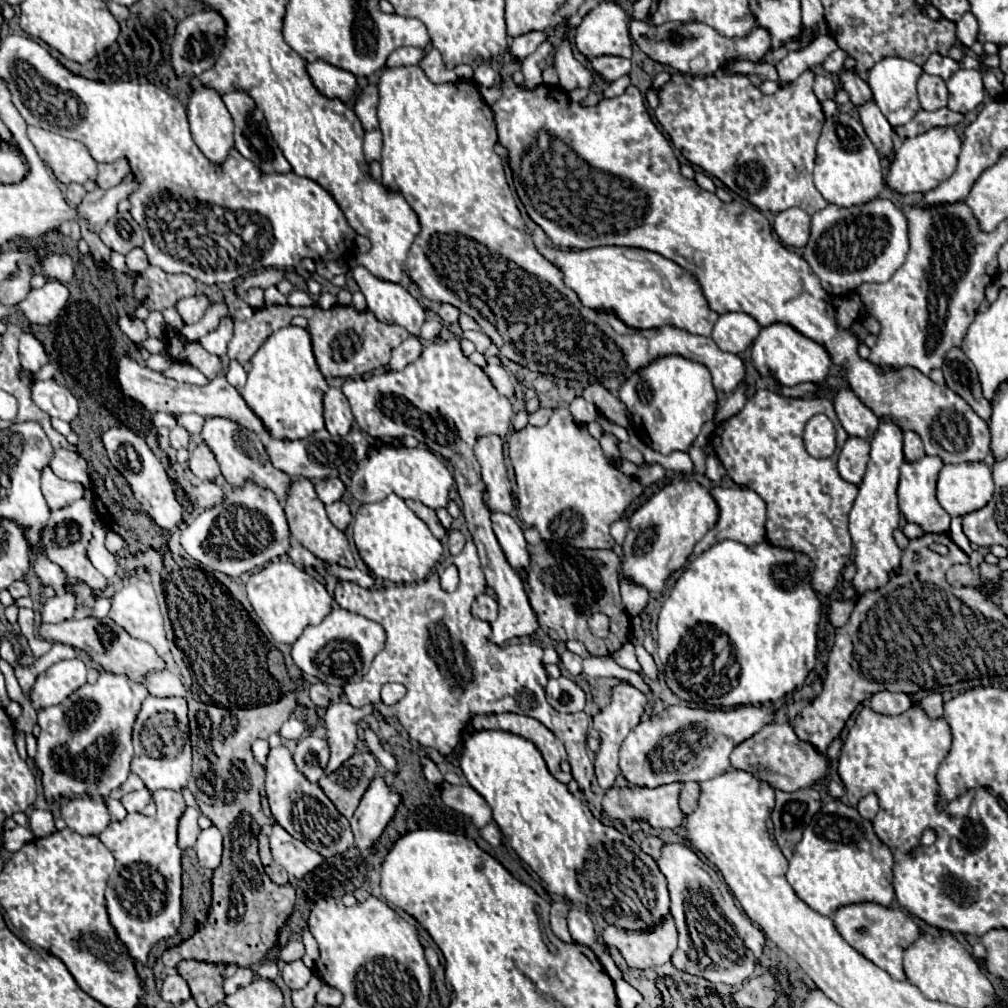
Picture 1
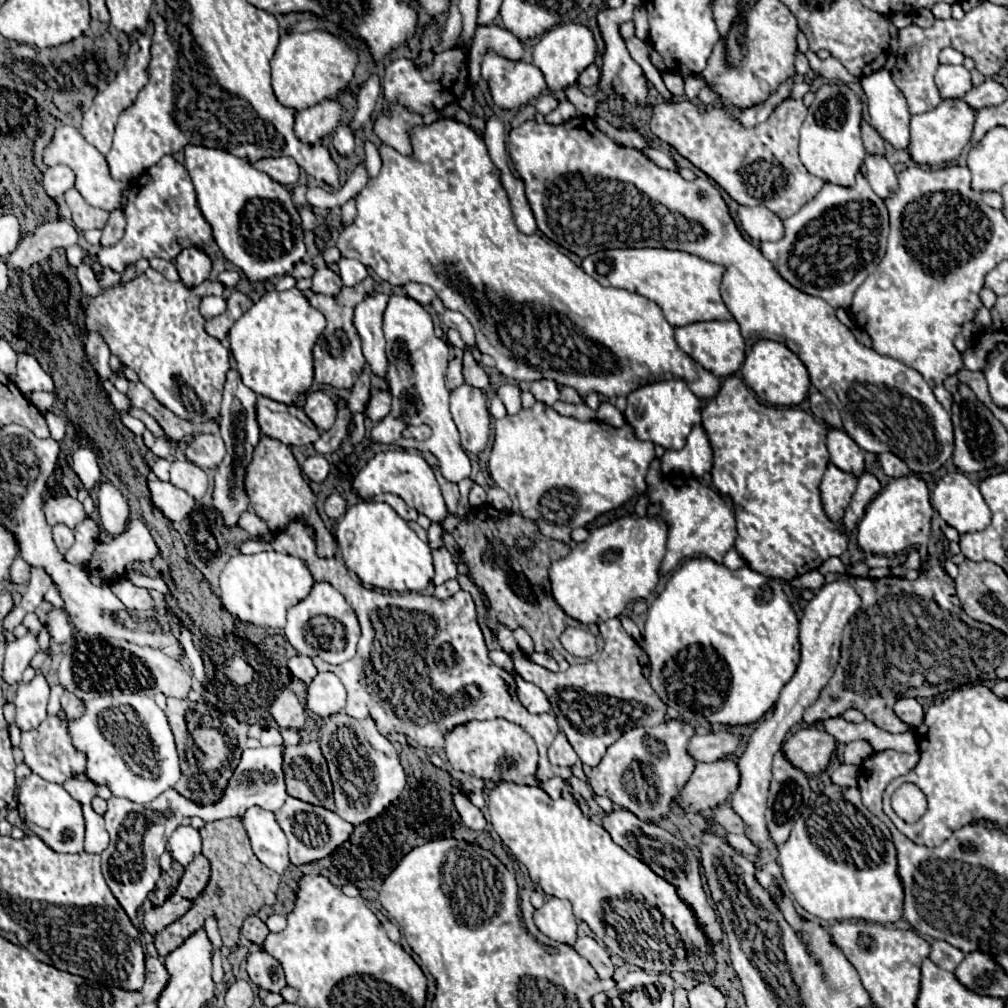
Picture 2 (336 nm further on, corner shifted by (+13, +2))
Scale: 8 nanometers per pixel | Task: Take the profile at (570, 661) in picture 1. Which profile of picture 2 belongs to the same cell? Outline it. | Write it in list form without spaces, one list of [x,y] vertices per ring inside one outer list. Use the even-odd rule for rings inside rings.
[[[533,652],[533,654],[531,654],[531,660],[535,660],[537,664],[545,666],[545,668],[547,668],[547,670],[551,670],[551,672],[557,672],[557,670],[559,670],[557,662],[555,662],[549,654],[539,654],[539,652]]]

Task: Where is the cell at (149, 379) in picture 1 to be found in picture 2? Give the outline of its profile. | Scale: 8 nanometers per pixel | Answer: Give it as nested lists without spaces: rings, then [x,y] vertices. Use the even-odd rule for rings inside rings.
[[[259,396],[255,412],[263,436],[275,438],[287,446],[303,446],[313,442],[313,422],[305,416],[302,408]]]

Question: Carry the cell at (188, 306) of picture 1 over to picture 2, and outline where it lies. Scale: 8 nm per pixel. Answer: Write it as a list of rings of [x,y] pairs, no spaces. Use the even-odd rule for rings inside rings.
[[[197,248],[183,250],[177,256],[175,266],[177,266],[181,282],[187,288],[193,288],[193,286],[199,286],[201,282],[205,282],[209,278],[209,272],[211,272],[211,260],[209,260],[209,256],[205,256]]]

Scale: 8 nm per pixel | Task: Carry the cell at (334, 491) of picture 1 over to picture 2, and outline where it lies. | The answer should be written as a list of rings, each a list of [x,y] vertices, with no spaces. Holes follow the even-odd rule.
[[[317,454],[317,456],[307,458],[301,470],[307,474],[307,478],[309,478],[311,482],[317,482],[317,484],[319,484],[319,482],[323,482],[323,480],[327,478],[327,474],[329,474],[329,462],[327,462],[321,454]]]

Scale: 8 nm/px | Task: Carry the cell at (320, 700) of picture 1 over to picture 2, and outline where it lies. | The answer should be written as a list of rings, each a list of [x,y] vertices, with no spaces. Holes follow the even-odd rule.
[[[295,656],[289,660],[289,670],[295,678],[299,678],[305,684],[311,684],[313,678],[317,676],[317,670],[313,666],[313,662],[307,656]]]

